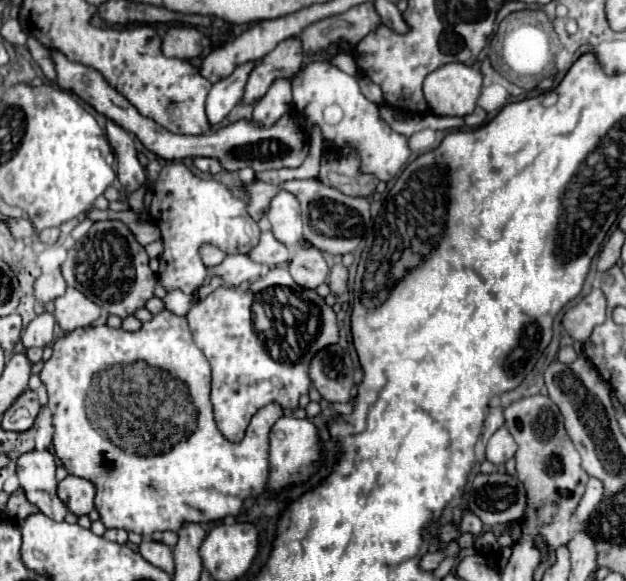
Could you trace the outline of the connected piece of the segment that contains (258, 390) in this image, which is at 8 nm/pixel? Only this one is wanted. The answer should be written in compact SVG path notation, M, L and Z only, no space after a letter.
M218 288L204 300L196 300L186 314L194 342L206 354L212 368L210 400L214 406L214 420L222 436L230 442L240 442L250 418L270 402L280 404L286 414L296 412L298 398L308 394L312 386L308 366L300 366L300 359L296 364L272 360L252 326L252 298L254 290Z

